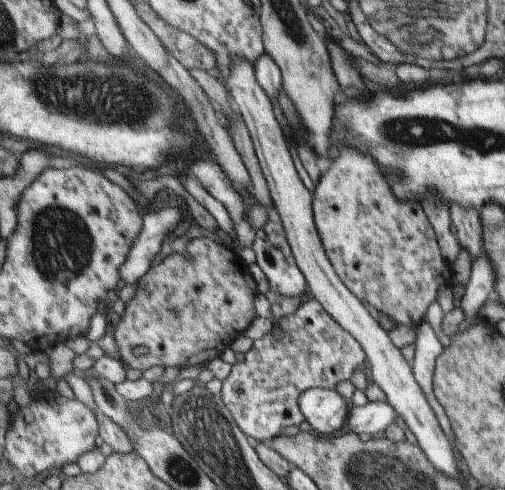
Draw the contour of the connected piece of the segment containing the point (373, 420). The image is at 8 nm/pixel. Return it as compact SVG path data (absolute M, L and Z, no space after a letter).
M388 402L367 403L355 406L346 417L347 431L358 434L378 434L384 432L397 416Z

